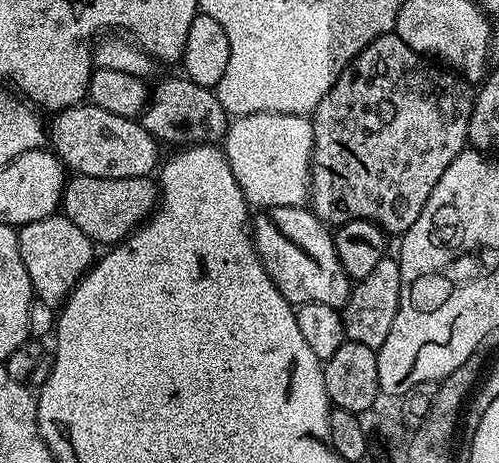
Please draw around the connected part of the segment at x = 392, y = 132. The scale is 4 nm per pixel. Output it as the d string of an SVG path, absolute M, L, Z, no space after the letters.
M394 33L382 35L374 39L361 53L352 59L351 64L346 67L337 77L333 89L321 97L317 109L310 116L311 128L313 129L313 149L311 150L311 190L309 192L309 207L315 212L318 219L328 225L348 223L350 219L364 219L370 223L376 223L388 236L399 237L403 232L409 230L413 221L421 217L421 209L425 209L425 201L433 193L437 181L441 181L441 173L449 169L449 165L468 146L467 122L473 113L476 92L472 84L462 77L456 77L450 70L428 61L424 56L418 55L401 37Z

